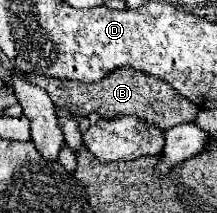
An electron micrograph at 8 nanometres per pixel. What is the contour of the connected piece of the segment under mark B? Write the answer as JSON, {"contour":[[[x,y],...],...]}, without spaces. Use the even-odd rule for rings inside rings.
{"contour":[[[119,68],[93,84],[69,82],[69,80],[47,78],[47,76],[29,76],[29,74],[27,74],[27,80],[31,84],[41,86],[49,94],[55,106],[69,108],[69,112],[73,112],[75,116],[77,114],[87,116],[91,112],[99,112],[101,118],[113,118],[119,114],[135,114],[143,118],[147,124],[181,124],[181,122],[193,122],[199,110],[185,96],[177,94],[175,88],[171,88],[165,80],[149,76],[135,68]]]}

